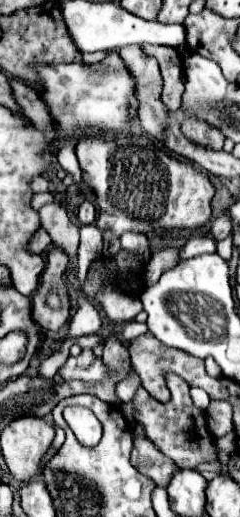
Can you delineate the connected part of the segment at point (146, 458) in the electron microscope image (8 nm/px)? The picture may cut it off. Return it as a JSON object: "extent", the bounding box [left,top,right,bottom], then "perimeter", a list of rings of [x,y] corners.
{"extent":[130,439,178,487],"perimeter":[[[134,439],[134,451],[130,457],[130,463],[146,477],[150,477],[158,487],[168,487],[172,473],[178,471],[162,451],[150,443],[150,439]]]}

